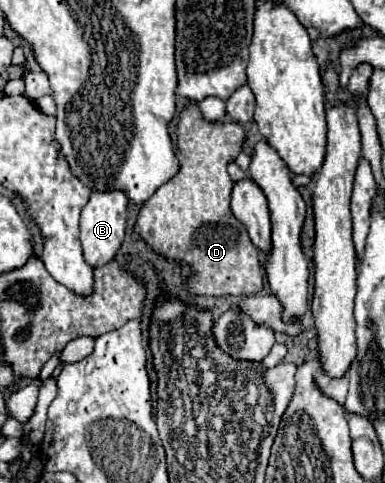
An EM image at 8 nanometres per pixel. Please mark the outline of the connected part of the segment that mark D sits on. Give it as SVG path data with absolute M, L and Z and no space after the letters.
M189 101L179 115L175 133L175 153L181 165L179 173L161 185L145 205L141 205L135 233L139 233L155 253L193 269L193 277L185 283L187 291L193 295L219 297L259 293L265 281L259 263L259 249L251 243L245 225L241 225L229 209L233 181L227 173L227 163L241 151L245 139L243 127L233 121L205 121L199 103Z

